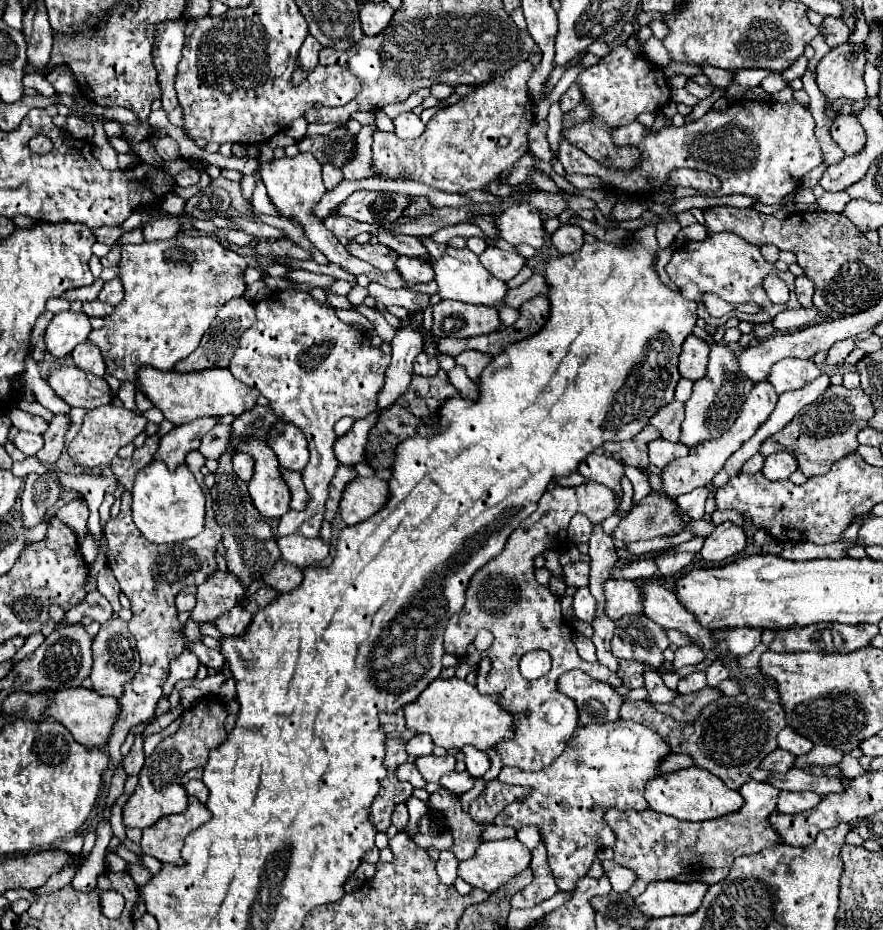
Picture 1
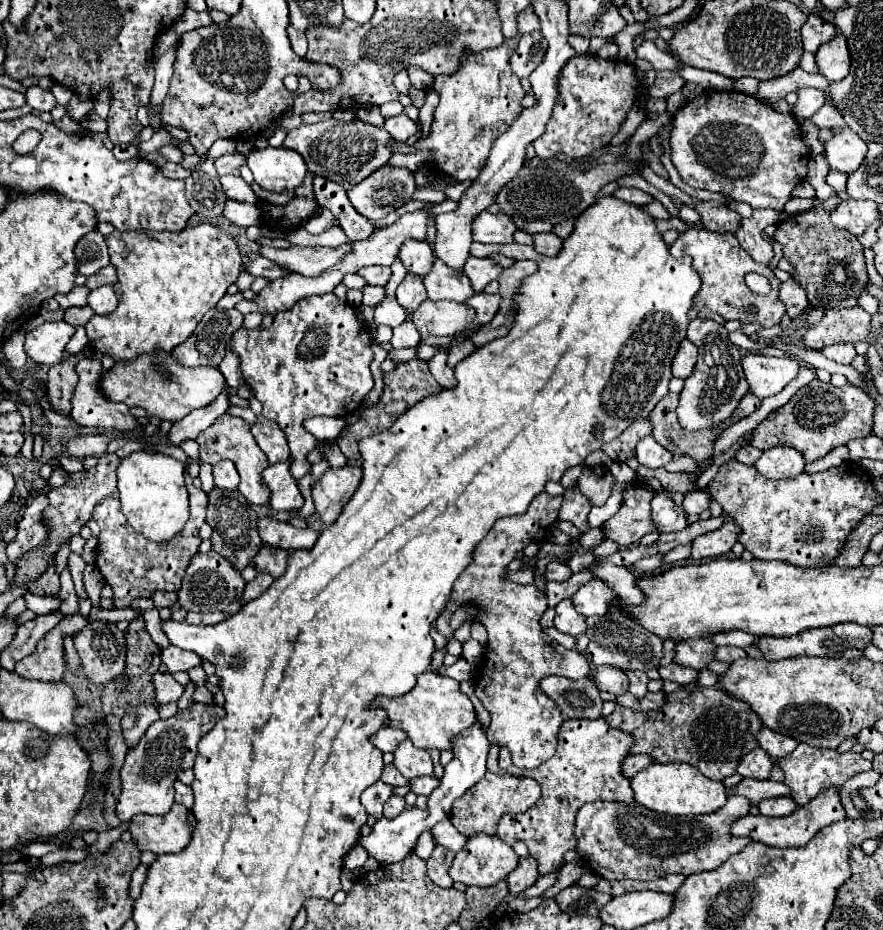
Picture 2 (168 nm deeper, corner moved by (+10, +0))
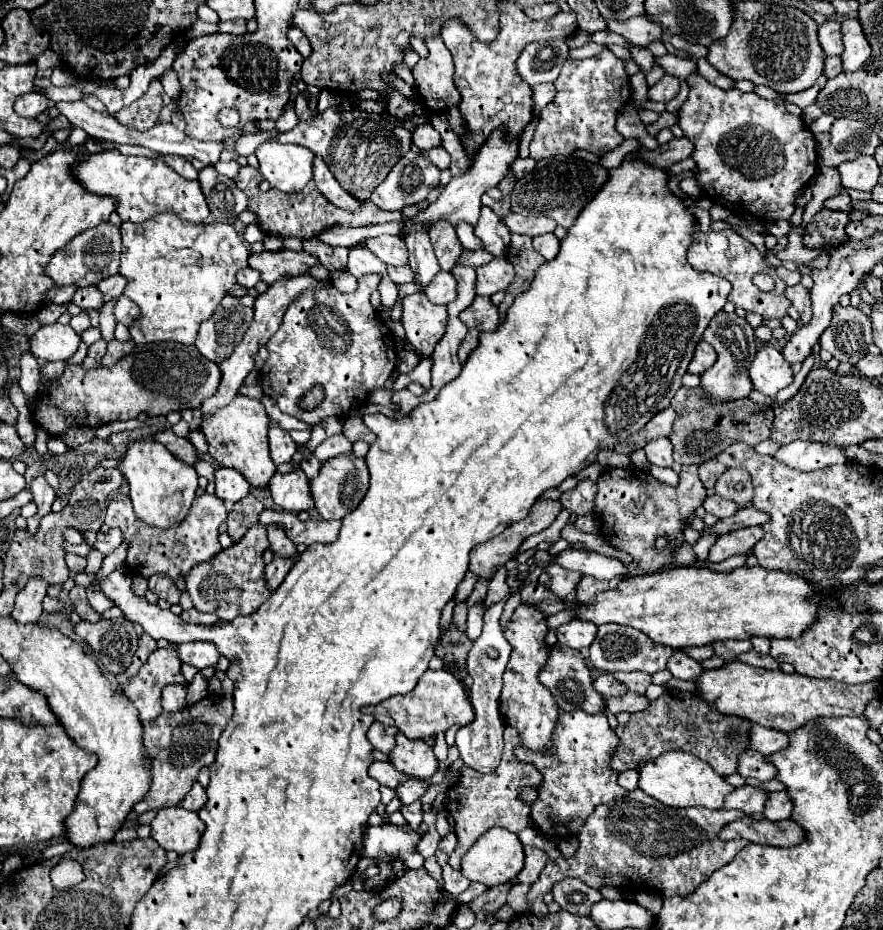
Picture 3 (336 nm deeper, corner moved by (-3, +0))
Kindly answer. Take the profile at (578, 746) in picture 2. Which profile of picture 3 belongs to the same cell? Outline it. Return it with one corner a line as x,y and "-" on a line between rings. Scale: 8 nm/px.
576,710
562,712
562,722
554,732
554,746
546,754
534,754
524,748
514,750
514,756
520,762
534,764
544,776
538,800
532,804
532,826
540,830
540,834
550,840
576,836
598,804
612,802
616,796
628,792
618,784
618,772
610,768
618,744
620,738
610,728
606,716

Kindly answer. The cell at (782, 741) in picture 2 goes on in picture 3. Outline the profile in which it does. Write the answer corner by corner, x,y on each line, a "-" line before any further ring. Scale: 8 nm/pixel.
754,724
754,730
750,730
750,744
754,750
766,756
776,754
788,748
788,734
774,730
774,728
764,728
764,726

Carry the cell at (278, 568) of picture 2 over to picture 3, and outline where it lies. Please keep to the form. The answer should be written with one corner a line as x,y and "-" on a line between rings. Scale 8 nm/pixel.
282,524
268,526
268,542
276,558
292,558
296,554
296,544
284,534

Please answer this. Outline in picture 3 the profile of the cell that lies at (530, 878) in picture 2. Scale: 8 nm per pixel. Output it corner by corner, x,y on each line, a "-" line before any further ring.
524,846
524,852
526,852
526,860
524,860
524,868
522,872
516,876
516,880
520,884
534,884
540,876
540,872
544,870
546,862
548,862
548,856
534,848
534,846

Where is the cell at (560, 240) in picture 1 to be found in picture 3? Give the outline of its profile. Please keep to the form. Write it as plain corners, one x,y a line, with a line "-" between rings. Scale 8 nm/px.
542,234
534,238
534,248
544,254
546,260
554,260
560,252
560,240
554,234

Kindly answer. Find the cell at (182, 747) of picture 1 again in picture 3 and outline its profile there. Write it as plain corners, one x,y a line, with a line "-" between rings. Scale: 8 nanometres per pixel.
206,696
204,700
194,704
192,708
186,706
180,712
162,712
158,716
158,720
144,724
144,748
148,752
148,756
150,756
152,784
150,784
150,790
144,796
144,800
140,800
134,806
136,814
144,814
148,810
160,810
160,808
166,808
166,806
178,806
184,800
184,796
190,792
200,768
210,766
214,762
216,750
218,750
218,738
220,738
222,730
226,728
228,720
232,718
232,714
234,714
234,704
232,704
230,698
220,696
218,700
214,700
212,696

